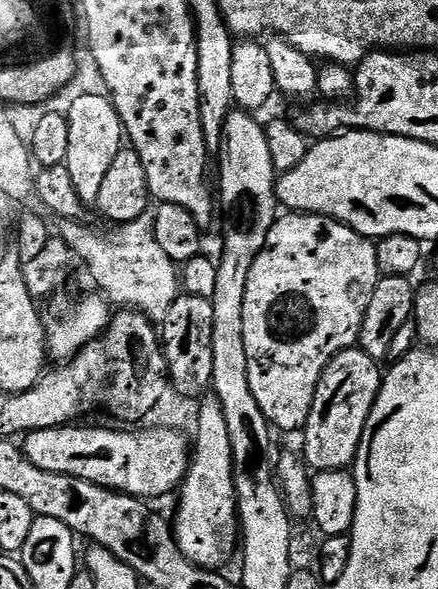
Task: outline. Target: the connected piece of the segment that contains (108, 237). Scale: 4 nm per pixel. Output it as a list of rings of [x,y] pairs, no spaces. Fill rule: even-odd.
[[[154,212],[142,213],[137,219],[112,228],[112,233],[91,233],[84,222],[70,217],[56,218],[54,223],[54,232],[80,262],[91,268],[91,277],[99,284],[98,292],[112,306],[143,313],[155,323],[163,322],[169,307],[181,296],[181,273],[157,243]]]

